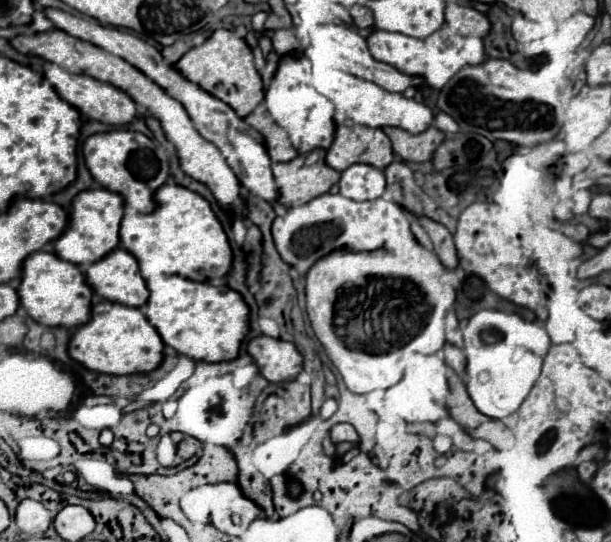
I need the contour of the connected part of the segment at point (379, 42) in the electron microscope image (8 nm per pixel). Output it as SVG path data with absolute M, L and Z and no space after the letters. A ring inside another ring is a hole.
M376 29L368 39L368 49L370 53L384 63L390 63L394 67L398 67L402 73L410 73L410 75L422 75L426 77L426 83L432 89L442 89L462 67L466 65L478 65L486 61L486 51L484 51L484 59L476 59L472 49L466 49L464 43L460 43L456 37L444 33L442 29L424 37L424 39L414 39L414 37L406 37L402 33L386 33Z

